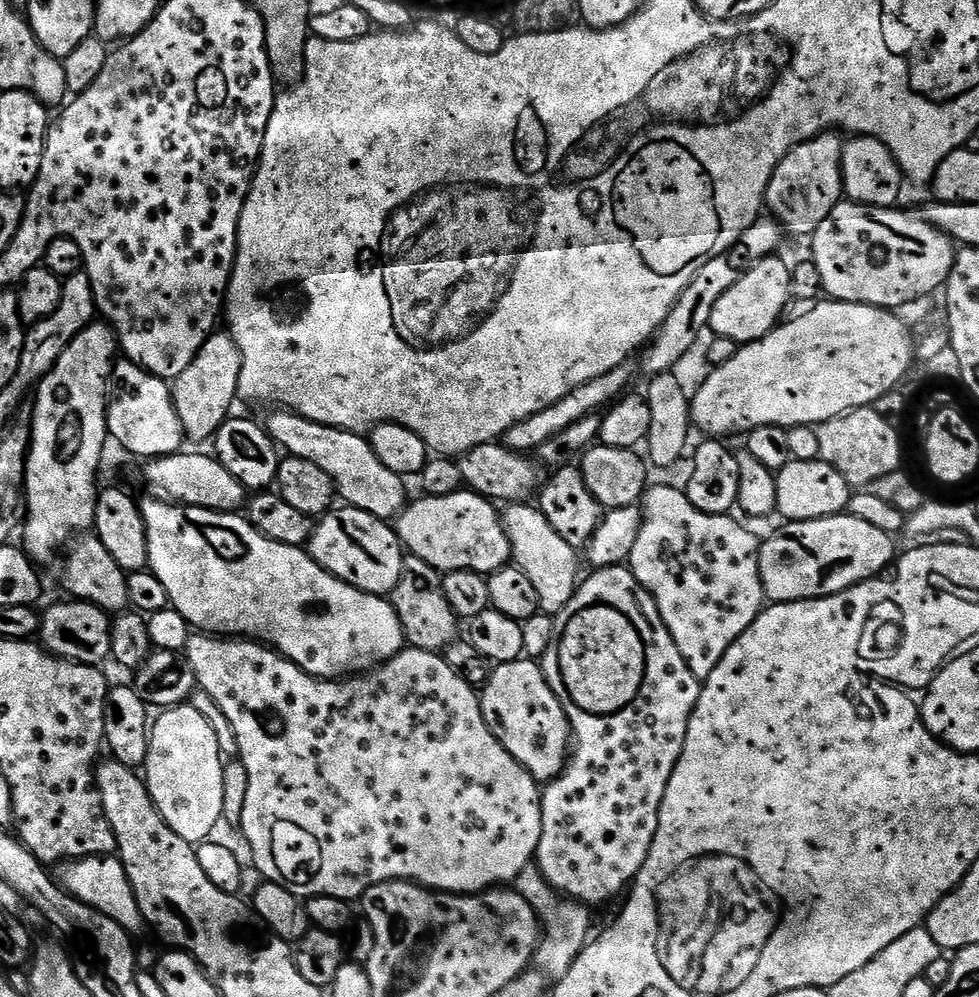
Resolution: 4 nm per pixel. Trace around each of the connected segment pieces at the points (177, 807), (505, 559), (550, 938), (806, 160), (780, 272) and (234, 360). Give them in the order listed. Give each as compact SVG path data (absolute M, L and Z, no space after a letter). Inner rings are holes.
M185 702L177 704L175 708L165 708L159 713L160 717L155 717L154 723L151 725L148 734L148 757L144 760L142 765L142 775L144 783L148 785L150 790L150 798L154 802L154 806L162 814L164 821L170 826L170 830L174 830L174 834L178 834L178 838L182 838L193 846L209 839L213 835L212 832L216 828L216 823L220 824L223 814L222 804L222 782L223 782L223 768L226 763L225 757L222 755L219 748L218 736L215 733L214 727L198 712L198 710L192 708L191 703Z
M461 490L445 496L425 496L404 505L404 511L395 517L394 527L401 544L411 555L422 558L430 566L437 568L441 574L454 570L474 570L491 574L505 567L512 560L512 543L504 529L501 513L496 512L497 505L486 496L476 492Z
M536 866L523 868L516 875L514 888L522 894L522 898L526 898L526 902L530 902L542 929L534 955L535 967L543 972L549 981L561 980L590 939L588 931L592 928L592 916L588 913L591 912L589 905L557 892Z
M835 131L820 133L812 140L795 144L778 162L764 195L766 208L789 233L811 237L812 233L826 222L830 210L839 204L844 196L842 178L842 154L844 140ZM792 231L792 232L791 232Z
M775 255L758 261L749 272L742 274L742 278L738 278L738 282L734 282L734 286L730 286L730 290L726 290L726 294L722 294L722 298L718 298L718 302L714 302L708 328L714 330L716 336L730 338L737 346L743 346L762 339L766 333L781 323L785 315L784 307L790 304L792 295L792 268L786 261L780 259L779 255Z
M227 331L212 333L194 361L173 380L172 401L184 427L185 437L211 441L217 430L233 415L232 403L238 400L238 378L241 377L242 354Z

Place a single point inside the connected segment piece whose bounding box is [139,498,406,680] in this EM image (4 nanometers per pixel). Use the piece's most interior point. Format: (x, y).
(226, 578)

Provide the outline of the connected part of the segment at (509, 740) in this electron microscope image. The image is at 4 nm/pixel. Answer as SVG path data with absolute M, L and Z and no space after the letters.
M535 659L495 665L479 697L486 726L536 781L550 781L564 771L572 747L572 727L562 702L546 682L543 667Z

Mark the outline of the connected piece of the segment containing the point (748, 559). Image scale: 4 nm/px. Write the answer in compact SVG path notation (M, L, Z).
M653 483L644 494L642 501L644 521L642 522L642 530L638 530L638 542L634 542L630 567L633 574L638 578L640 585L654 598L654 602L658 606L658 614L662 614L662 622L666 622L666 630L670 630L670 638L674 638L674 642L678 646L678 654L682 654L682 658L686 658L686 666L690 666L690 670L696 675L696 679L702 682L711 674L714 666L718 666L718 662L722 662L726 650L730 650L732 643L756 621L757 616L765 607L766 597L762 586L762 578L760 577L761 541L756 540L755 534L750 529L743 528L735 520L735 515L715 516L714 514L706 514L694 507L690 502L687 491L680 489L679 492L678 489L671 488L668 484L655 484Z

